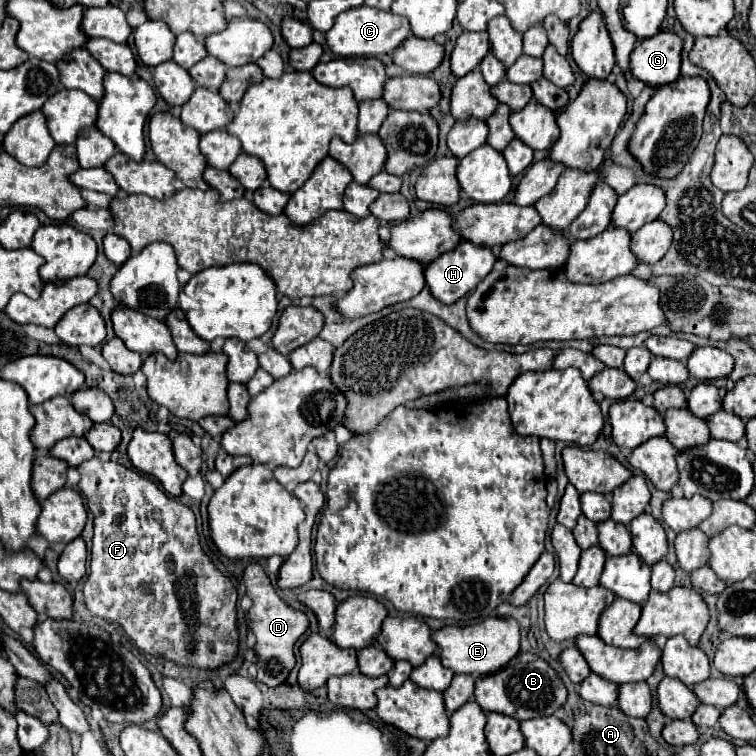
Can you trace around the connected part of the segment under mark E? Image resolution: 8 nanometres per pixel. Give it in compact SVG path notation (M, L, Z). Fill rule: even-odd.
M488 616L472 626L444 626L432 632L432 640L438 646L438 654L442 664L454 674L470 674L470 676L486 676L496 674L502 666L506 666L520 648L520 628L514 618L496 618Z

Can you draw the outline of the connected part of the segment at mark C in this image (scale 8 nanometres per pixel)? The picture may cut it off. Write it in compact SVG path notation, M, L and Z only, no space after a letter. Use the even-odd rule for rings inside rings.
M360 6L346 10L344 14L338 14L334 26L330 32L326 32L326 42L330 50L342 58L348 56L378 56L388 54L396 46L400 46L410 36L410 26L406 18L400 18L392 12L384 10L372 10L370 6Z

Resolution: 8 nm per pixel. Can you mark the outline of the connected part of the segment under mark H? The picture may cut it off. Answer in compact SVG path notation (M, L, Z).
M460 242L454 250L442 254L440 258L436 258L436 262L426 266L424 270L426 286L430 288L432 296L442 304L454 304L456 300L472 292L490 274L494 262L496 262L496 254L492 250L480 250L478 246L472 246L472 242Z

